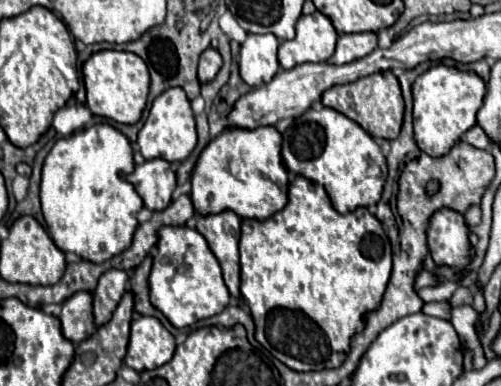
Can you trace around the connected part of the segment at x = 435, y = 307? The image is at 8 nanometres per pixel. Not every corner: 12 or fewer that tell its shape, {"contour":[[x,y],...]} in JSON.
{"contour":[[425,302],[421,312],[451,320],[451,302]]}

